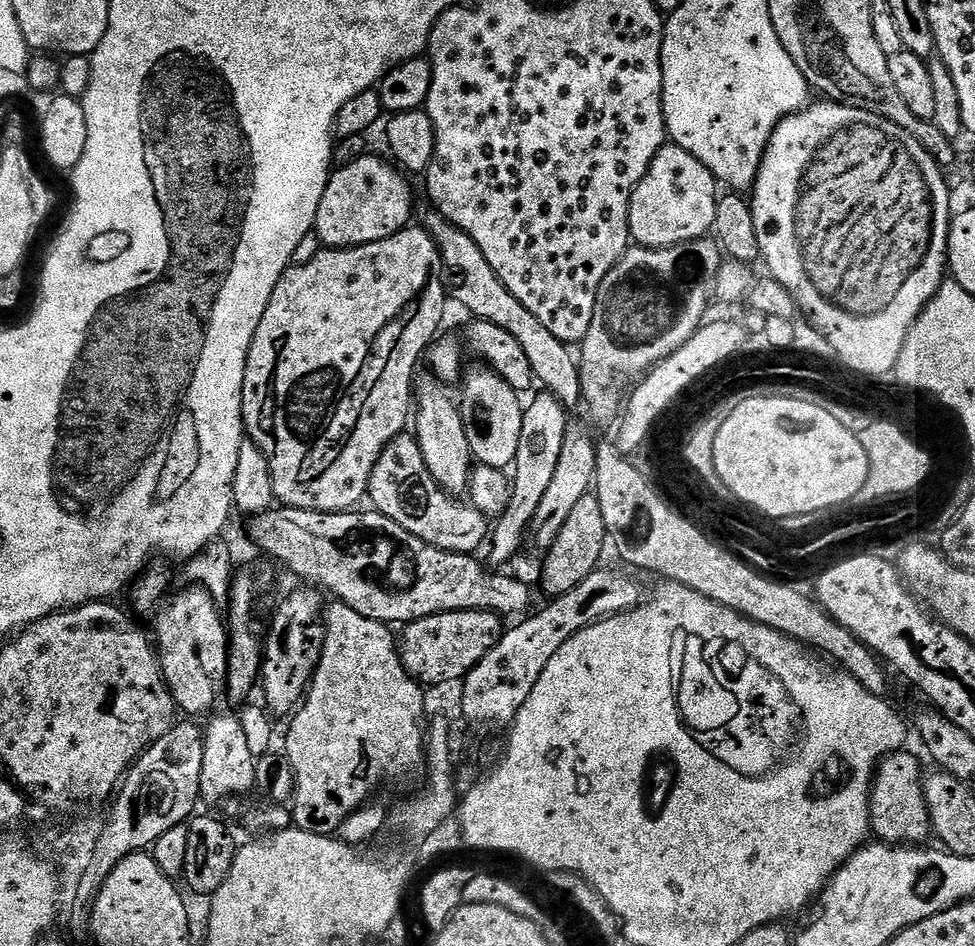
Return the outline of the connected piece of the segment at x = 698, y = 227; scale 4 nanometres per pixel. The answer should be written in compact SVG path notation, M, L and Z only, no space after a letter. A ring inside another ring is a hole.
M665 142L654 154L650 170L638 182L628 207L628 234L639 247L669 248L691 240L703 240L712 232L718 199L718 182L694 154Z

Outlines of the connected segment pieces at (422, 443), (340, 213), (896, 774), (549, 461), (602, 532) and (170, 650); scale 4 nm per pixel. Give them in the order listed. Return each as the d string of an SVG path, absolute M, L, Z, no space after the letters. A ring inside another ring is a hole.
M435 378L421 379L414 388L414 435L426 458L434 482L449 494L464 494L468 490L468 480L472 476L474 457L470 442L466 442L466 430L462 426L460 409L447 387Z
M366 154L329 176L315 216L315 235L325 247L351 248L392 237L410 223L412 190L391 161Z
M909 750L889 752L880 761L872 778L870 807L872 822L870 832L877 841L886 844L920 846L932 832L928 821L928 807L924 797L924 776L920 772L920 760Z
M540 392L539 394L532 402L532 404L528 404L524 409L523 414L523 424L522 424L522 433L521 437L518 440L518 454L515 456L515 462L512 467L512 490L511 490L511 500L507 503L506 510L501 514L501 516L498 517L498 519L495 521L494 527L491 529L490 532L490 545L492 544L492 549L488 552L488 560L487 563L492 566L500 566L496 564L508 564L511 562L512 559L516 556L516 551L519 550L520 546L525 544L526 537L529 535L530 529L532 527L532 519L534 518L534 514L538 510L538 504L542 502L542 497L544 494L546 494L547 487L550 486L551 479L554 478L554 471L555 467L558 466L558 457L561 454L562 450L562 442L565 440L565 430L568 425L568 418L566 418L566 415L568 415L567 409L564 407L563 404L559 400L556 400L554 397L552 397L551 393L545 393Z
M595 494L578 498L574 510L570 510L570 518L566 518L562 530L543 553L544 556L544 592L545 597L555 598L566 594L566 590L574 590L582 578L601 567L600 555L604 552L604 544L609 539L606 522L602 518L602 506Z
M192 586L184 591L188 592L170 597L157 610L150 632L160 658L164 681L176 699L177 709L185 717L200 718L198 716L215 706L216 691L219 693L225 683L229 629L222 619L221 605L205 588Z

